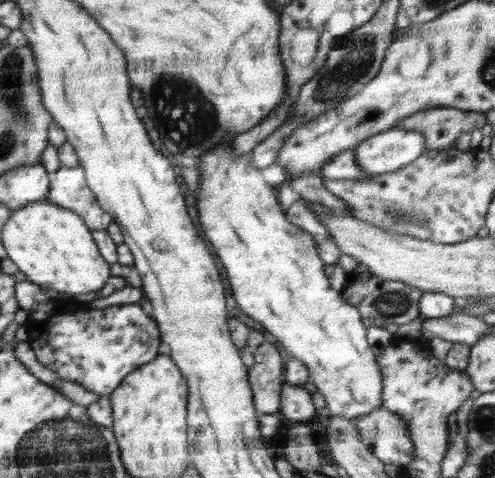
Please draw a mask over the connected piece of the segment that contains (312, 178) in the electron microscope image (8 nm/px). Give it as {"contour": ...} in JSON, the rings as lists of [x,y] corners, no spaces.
{"contour":[[[306,174],[306,176],[300,176],[300,178],[292,178],[288,180],[288,185],[291,186],[294,192],[297,192],[301,199],[306,201],[318,202],[322,206],[327,206],[335,213],[348,213],[348,205],[334,196],[331,192],[328,192],[322,184],[322,175],[319,174]]]}

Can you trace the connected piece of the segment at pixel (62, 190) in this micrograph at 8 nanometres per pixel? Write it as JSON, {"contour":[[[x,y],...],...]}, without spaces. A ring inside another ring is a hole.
{"contour":[[[61,166],[52,176],[47,200],[70,209],[85,219],[92,230],[108,228],[113,217],[98,204],[96,193],[85,179],[85,168]]]}

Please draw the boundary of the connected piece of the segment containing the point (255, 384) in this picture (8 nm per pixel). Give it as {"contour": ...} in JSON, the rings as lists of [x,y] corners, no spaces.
{"contour":[[[264,341],[253,349],[254,366],[247,370],[252,401],[258,416],[280,412],[284,362],[276,346]]]}

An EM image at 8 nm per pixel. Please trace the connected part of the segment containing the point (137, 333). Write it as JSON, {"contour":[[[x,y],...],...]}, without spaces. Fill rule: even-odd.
{"contour":[[[30,280],[17,282],[16,298],[28,314],[24,323],[29,335],[27,344],[34,350],[37,361],[59,378],[80,384],[102,397],[110,396],[132,372],[159,355],[161,340],[156,321],[146,314],[139,303],[102,308],[96,304],[73,303],[63,296],[54,299]]]}

